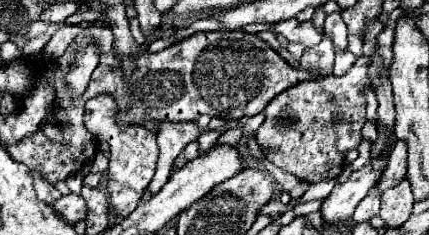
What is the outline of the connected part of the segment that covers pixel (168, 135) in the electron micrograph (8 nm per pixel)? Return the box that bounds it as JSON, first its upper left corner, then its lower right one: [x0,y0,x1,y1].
[146,122,200,196]

